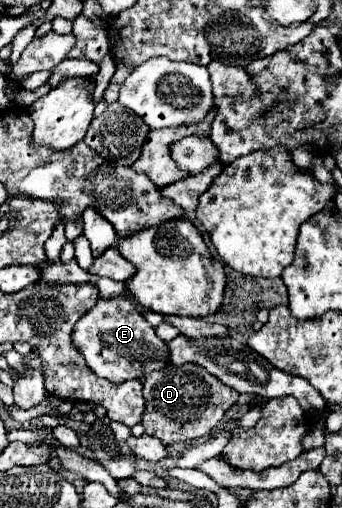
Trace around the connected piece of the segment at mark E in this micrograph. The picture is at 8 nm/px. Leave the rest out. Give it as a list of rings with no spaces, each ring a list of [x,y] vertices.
[[[117,296],[111,300],[99,300],[75,326],[73,342],[77,350],[85,356],[91,370],[97,376],[111,382],[125,382],[131,378],[143,378],[153,370],[161,370],[169,362],[167,346],[157,338],[155,330],[147,324],[137,306],[125,298]]]

